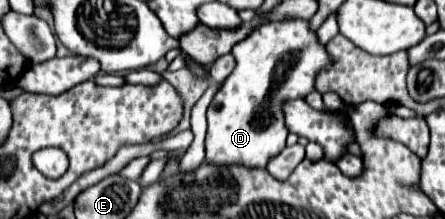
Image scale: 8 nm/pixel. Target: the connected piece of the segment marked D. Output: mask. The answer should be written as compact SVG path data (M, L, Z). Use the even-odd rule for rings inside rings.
M305 20L263 24L233 48L233 56L237 66L207 110L209 130L205 138L205 160L215 164L267 166L267 160L285 148L289 134L281 110L283 100L303 99L315 90L313 82L317 70L327 66L329 56Z

